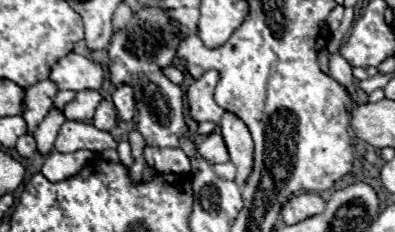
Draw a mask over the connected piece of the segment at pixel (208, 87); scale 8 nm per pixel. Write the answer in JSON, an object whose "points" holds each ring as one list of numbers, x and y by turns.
{"points":[[208,70,204,72,204,76,196,78,186,96,188,96,188,104,190,104,190,114,194,120,198,122,206,122,206,120,212,120,212,122,220,122,220,116,226,112,224,108,220,108,214,100,214,88,216,88,216,82,220,80,220,72,216,70]]}

